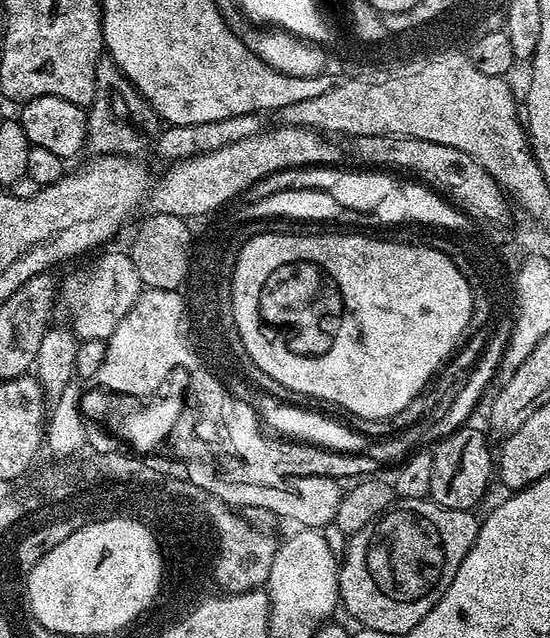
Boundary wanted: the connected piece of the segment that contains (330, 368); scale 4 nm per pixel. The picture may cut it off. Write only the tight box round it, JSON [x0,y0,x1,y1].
[231,234,474,414]

